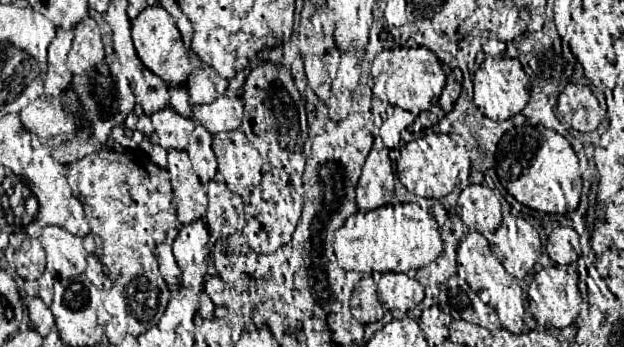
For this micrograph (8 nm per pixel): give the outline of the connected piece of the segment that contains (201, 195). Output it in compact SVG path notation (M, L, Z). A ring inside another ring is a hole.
M170 151L166 171L170 175L178 219L186 225L204 217L208 205L206 187L198 181L196 173L192 171L188 155L184 151Z

